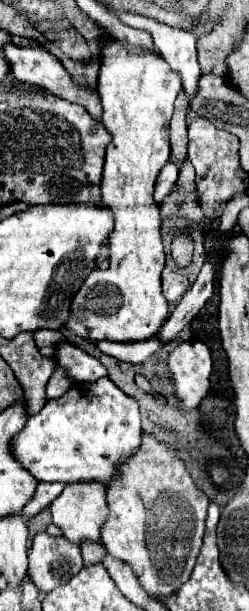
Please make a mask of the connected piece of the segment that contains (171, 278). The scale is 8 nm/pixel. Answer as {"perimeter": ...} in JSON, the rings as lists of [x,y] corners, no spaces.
{"perimeter":[[[164,267],[164,271],[162,271],[162,291],[164,291],[164,297],[166,297],[168,303],[178,301],[188,291],[188,287],[190,287],[190,283],[182,273],[178,273],[170,267]]]}

